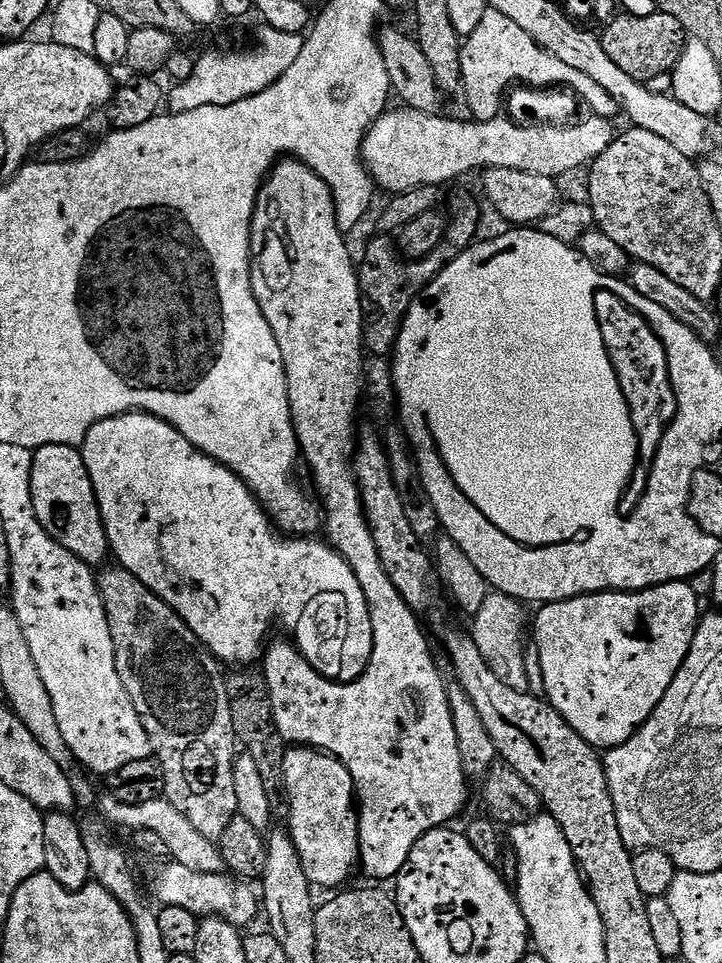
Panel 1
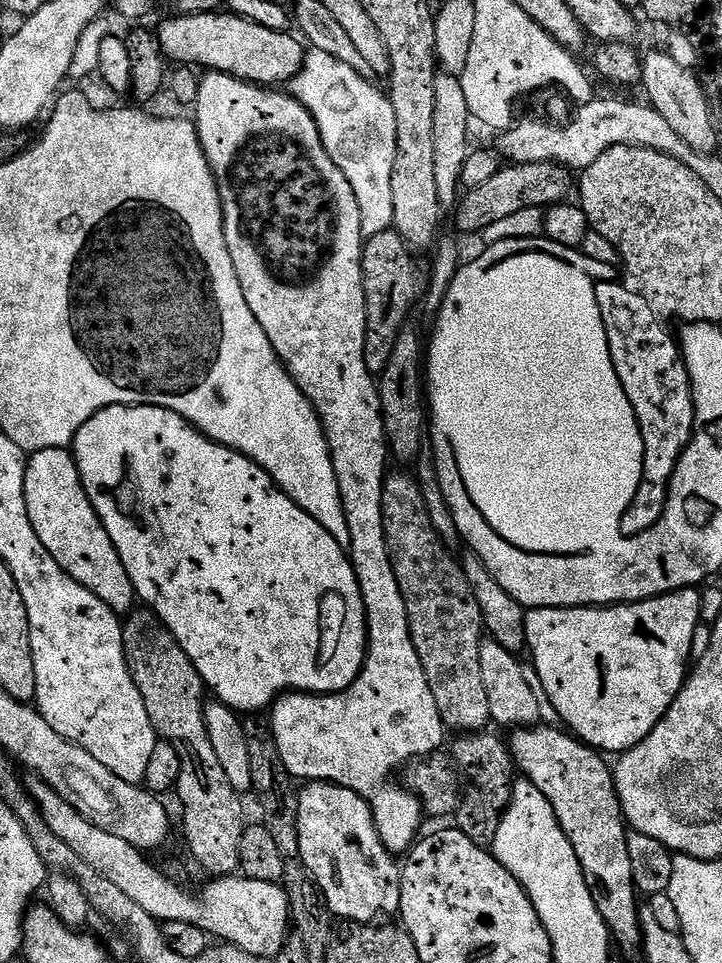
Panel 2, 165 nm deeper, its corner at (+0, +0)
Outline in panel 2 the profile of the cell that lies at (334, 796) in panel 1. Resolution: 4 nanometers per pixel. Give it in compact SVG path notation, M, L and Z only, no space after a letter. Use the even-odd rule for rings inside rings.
M326 780L305 783L298 792L298 846L300 860L316 879L316 885L326 898L333 917L353 920L356 926L376 924L385 918L395 917L400 911L401 865L393 853L386 850L372 817L372 808L354 790Z

